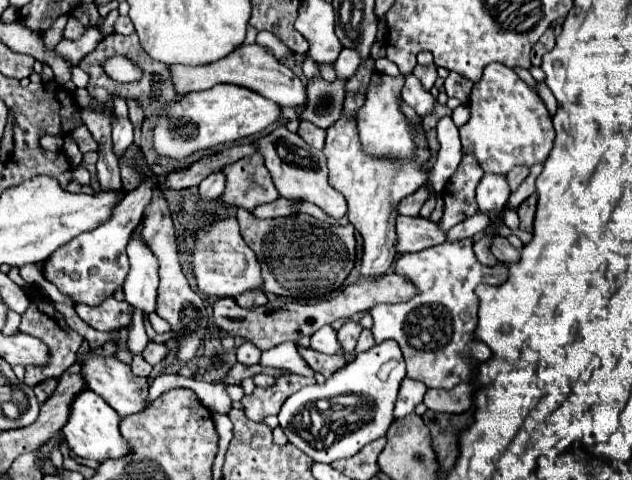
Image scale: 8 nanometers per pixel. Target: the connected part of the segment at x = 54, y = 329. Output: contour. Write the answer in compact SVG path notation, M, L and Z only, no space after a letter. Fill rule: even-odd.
M29 289L29 307L23 313L23 321L19 327L23 333L33 335L37 339L41 339L47 347L49 347L49 359L47 365L43 367L25 367L25 383L29 387L35 387L39 381L47 379L47 377L59 377L67 367L71 367L75 363L77 357L77 349L83 341L83 337L79 333L75 333L67 323L65 317L53 307L53 301L49 301L45 295L41 295L37 289Z

